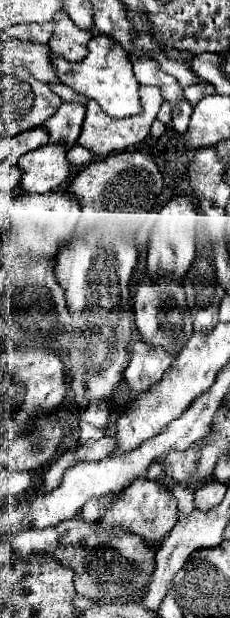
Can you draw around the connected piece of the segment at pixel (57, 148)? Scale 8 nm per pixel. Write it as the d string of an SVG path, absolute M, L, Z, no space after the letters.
M46 144L24 154L18 164L24 174L20 188L30 194L44 194L62 186L70 174L66 152L68 150L62 144Z

